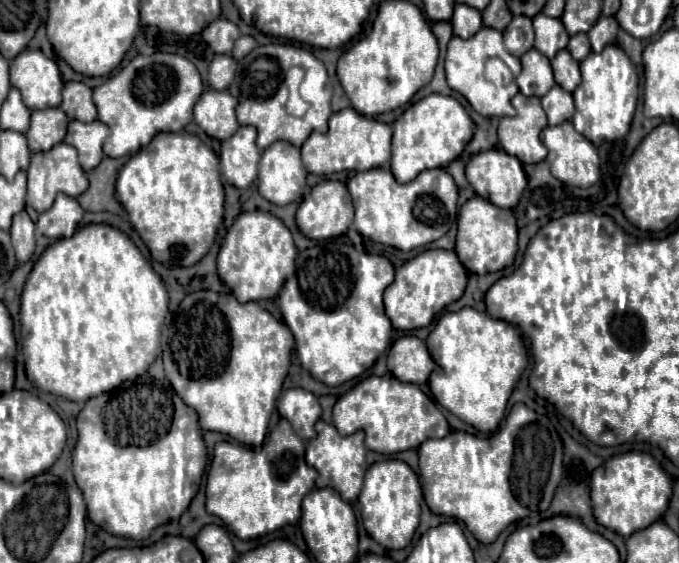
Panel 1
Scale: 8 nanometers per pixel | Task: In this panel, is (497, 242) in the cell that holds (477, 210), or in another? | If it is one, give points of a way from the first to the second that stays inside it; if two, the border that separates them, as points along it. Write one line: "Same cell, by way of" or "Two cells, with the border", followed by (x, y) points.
Same cell, by way of (494, 232)

